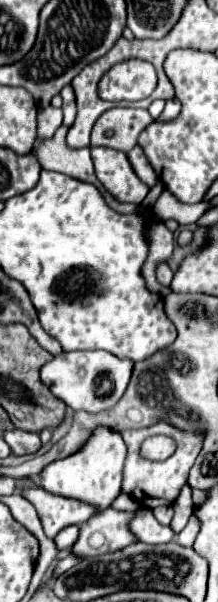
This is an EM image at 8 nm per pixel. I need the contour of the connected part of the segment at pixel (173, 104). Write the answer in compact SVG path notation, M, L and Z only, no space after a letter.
M172 97L172 99L168 99L168 101L166 101L166 107L164 107L164 111L162 111L160 119L162 119L162 121L168 121L168 119L174 119L174 117L176 117L176 115L180 113L180 109L182 109L180 101L178 101L176 97Z

